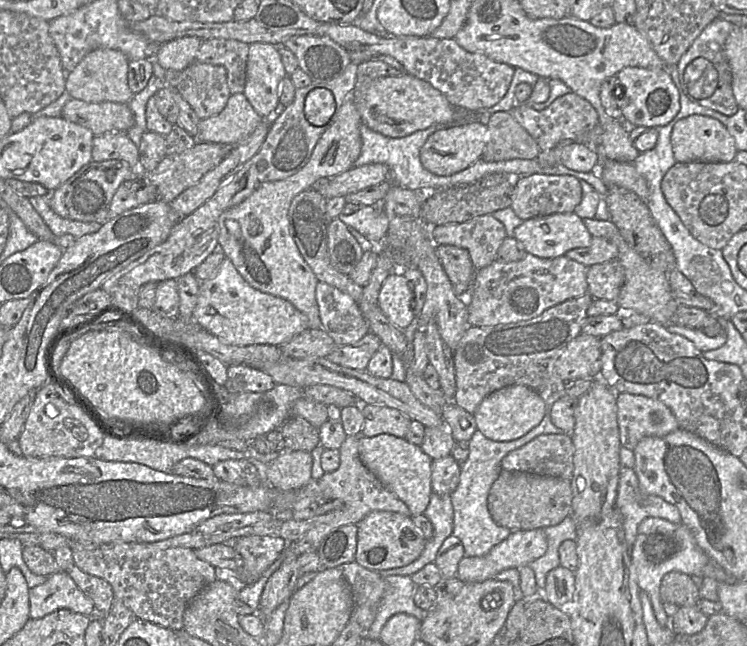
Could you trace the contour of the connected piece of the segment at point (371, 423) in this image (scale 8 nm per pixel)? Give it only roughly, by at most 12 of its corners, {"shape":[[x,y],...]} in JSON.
{"shape":[[362,405],[360,435],[405,438],[411,419],[381,405]]}

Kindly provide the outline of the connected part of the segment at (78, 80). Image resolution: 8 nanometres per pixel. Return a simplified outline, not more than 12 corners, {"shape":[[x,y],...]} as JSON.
{"shape":[[98,48],[66,73],[86,102],[126,103],[129,59]]}

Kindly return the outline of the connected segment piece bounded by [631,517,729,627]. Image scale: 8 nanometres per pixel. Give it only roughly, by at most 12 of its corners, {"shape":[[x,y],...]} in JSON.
{"shape":[[639,524],[631,549],[635,581],[662,627],[667,573],[729,579],[684,524]]}

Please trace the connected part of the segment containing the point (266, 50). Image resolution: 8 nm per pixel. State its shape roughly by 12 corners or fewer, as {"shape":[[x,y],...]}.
{"shape":[[250,44],[243,93],[263,119],[286,76],[279,46]]}

